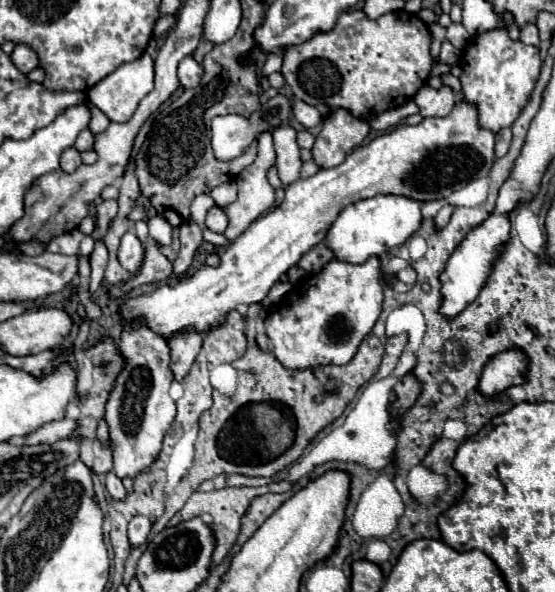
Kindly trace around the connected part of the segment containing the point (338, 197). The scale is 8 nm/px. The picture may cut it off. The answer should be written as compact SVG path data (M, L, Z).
M460 100L460 102L456 102L454 110L452 110L448 116L444 116L444 118L424 118L424 120L422 120L420 124L416 124L416 126L398 126L398 128L394 128L392 132L386 132L386 134L382 134L382 136L376 136L370 144L354 148L340 166L336 166L336 168L322 168L322 170L318 170L318 174L314 174L314 176L310 176L310 178L300 178L300 180L292 182L292 184L286 188L286 198L284 198L284 202L282 202L276 210L270 210L268 214L264 214L264 216L260 216L258 220L254 220L254 224L250 224L250 226L220 254L220 264L218 264L218 268L214 268L214 266L200 266L198 270L192 270L190 274L186 274L184 280L176 280L176 282L172 282L172 284L162 284L162 286L158 286L156 290L152 290L150 294L142 294L142 296L136 296L136 298L128 298L126 302L120 304L118 316L122 318L122 324L124 324L124 326L128 324L128 326L136 328L136 326L142 322L142 324L146 324L150 330L154 330L156 334L160 334L160 336L166 338L166 340L170 340L170 338L172 338L174 334L178 334L178 332L200 332L200 334L206 334L208 330L222 326L222 324L226 322L228 312L234 310L238 304L262 302L262 300L268 296L270 288L280 280L280 276L286 274L288 268L296 266L298 260L300 260L310 248L314 248L316 244L320 244L320 242L326 238L326 232L328 232L330 224L336 220L338 212L340 212L342 208L346 208L348 204L354 204L354 202L366 200L366 198L374 198L374 196L378 196L378 194L396 194L396 196L406 196L406 198L412 198L412 200L418 200L418 202L448 198L450 192L456 192L456 190L464 188L466 184L470 184L472 180L478 180L478 178L486 176L488 170L490 170L490 166L492 166L492 162L494 162L494 134L492 134L490 130L480 128L480 126L478 126L476 108L474 108L472 104L466 104L466 102Z

